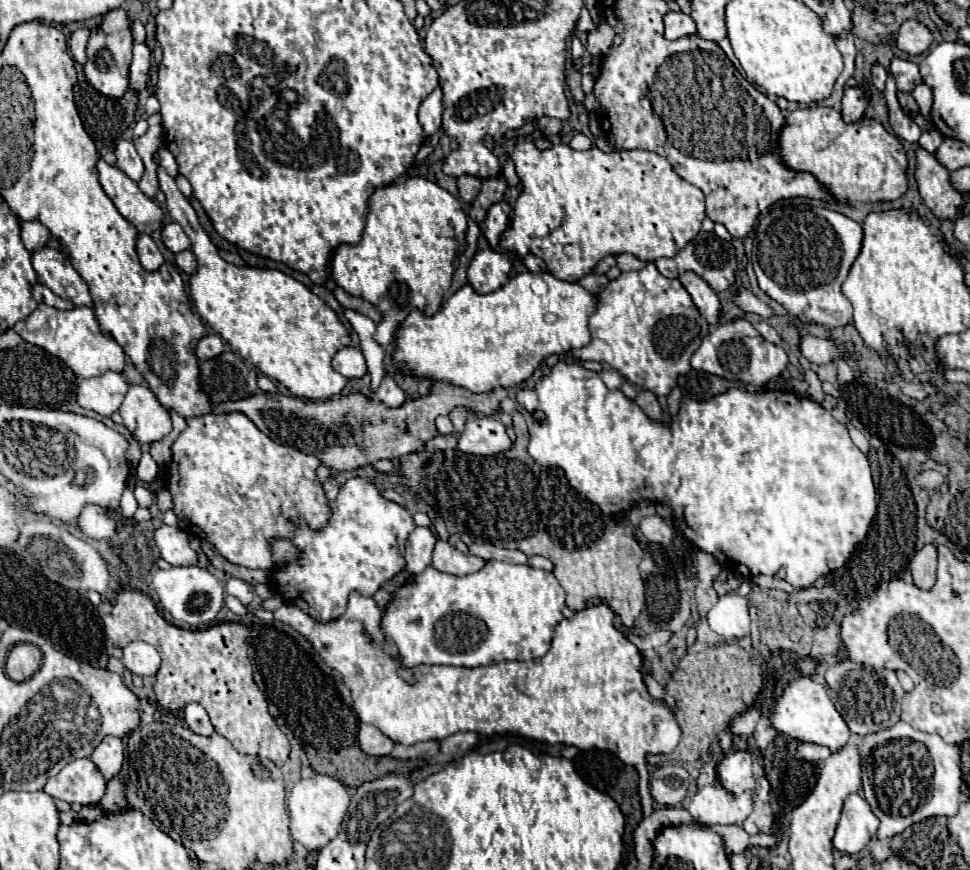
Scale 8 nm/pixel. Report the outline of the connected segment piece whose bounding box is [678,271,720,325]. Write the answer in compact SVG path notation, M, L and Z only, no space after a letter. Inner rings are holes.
M692 271L682 273L678 279L684 285L684 289L692 295L692 301L700 309L702 317L710 325L716 325L718 323L718 313L720 313L720 301L716 297L716 293L710 289L710 285Z

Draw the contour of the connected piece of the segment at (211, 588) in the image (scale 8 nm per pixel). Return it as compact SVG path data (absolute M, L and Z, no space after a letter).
M180 565L180 567L168 567L164 571L158 569L152 583L162 603L162 609L168 611L176 621L184 621L192 627L214 621L224 605L222 583L206 567L200 565L184 565L184 567Z

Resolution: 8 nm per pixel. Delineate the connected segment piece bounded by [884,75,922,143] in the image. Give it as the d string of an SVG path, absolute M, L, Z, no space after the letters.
M890 75L888 81L886 81L886 103L888 103L888 121L890 121L890 127L894 131L896 137L904 139L904 141L910 141L910 143L916 143L922 135L922 131L918 129L918 125L902 111L898 99L896 99L896 83L894 83L894 77Z

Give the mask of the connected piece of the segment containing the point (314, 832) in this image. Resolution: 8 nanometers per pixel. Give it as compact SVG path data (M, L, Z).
M314 775L312 779L298 781L288 797L292 839L302 843L306 851L320 851L326 843L330 843L338 835L348 805L350 805L350 791L340 781L328 775Z

